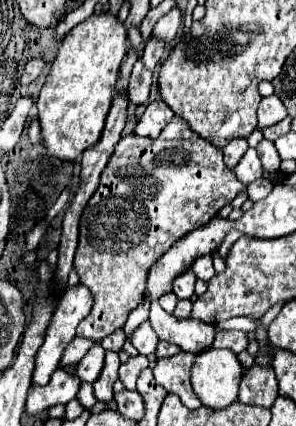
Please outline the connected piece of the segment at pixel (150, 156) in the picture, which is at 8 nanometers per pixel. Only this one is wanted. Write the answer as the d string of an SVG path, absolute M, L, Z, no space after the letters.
M175 116L175 118L171 120L171 124L169 124L169 126L161 132L161 136L155 138L155 140L153 140L153 138L139 138L139 136L133 136L133 134L121 138L121 140L117 142L117 146L115 146L113 156L109 158L109 164L105 166L105 170L103 170L103 174L101 174L101 184L99 184L97 192L91 196L91 200L87 202L87 206L85 206L85 210L83 210L83 216L81 216L81 222L79 222L79 246L77 246L77 250L75 250L75 260L73 260L73 262L75 262L75 270L77 270L77 274L79 274L81 284L87 286L87 288L93 292L95 304L93 304L93 308L91 308L91 314L77 326L77 336L89 338L89 340L93 340L93 342L101 342L105 336L113 334L117 328L123 328L127 314L129 314L131 310L135 310L135 308L139 306L139 302L145 298L147 274L149 274L151 266L153 266L179 238L183 238L185 234L189 234L191 230L199 228L199 226L205 226L225 204L231 204L231 200L233 200L241 190L245 190L245 188L247 188L247 186L241 184L241 182L237 180L233 170L225 165L222 150L219 150L219 148L213 146L213 144L209 144L207 140L203 140L199 134L195 134L179 116Z

